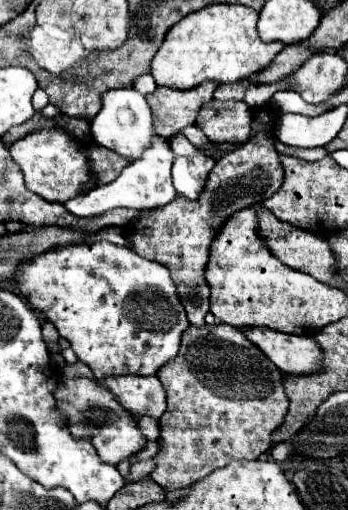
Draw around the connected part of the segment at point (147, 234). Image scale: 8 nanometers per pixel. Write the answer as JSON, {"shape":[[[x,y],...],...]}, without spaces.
{"shape":[[[257,135],[255,139],[243,143],[239,149],[217,159],[207,179],[207,187],[197,201],[177,197],[165,207],[143,211],[137,221],[123,229],[139,255],[151,261],[159,261],[171,271],[177,293],[193,327],[203,327],[205,315],[209,311],[209,285],[205,281],[205,265],[213,237],[235,211],[265,201],[277,193],[283,185],[283,175],[285,171],[279,153],[273,147],[273,139],[267,135]]]}

